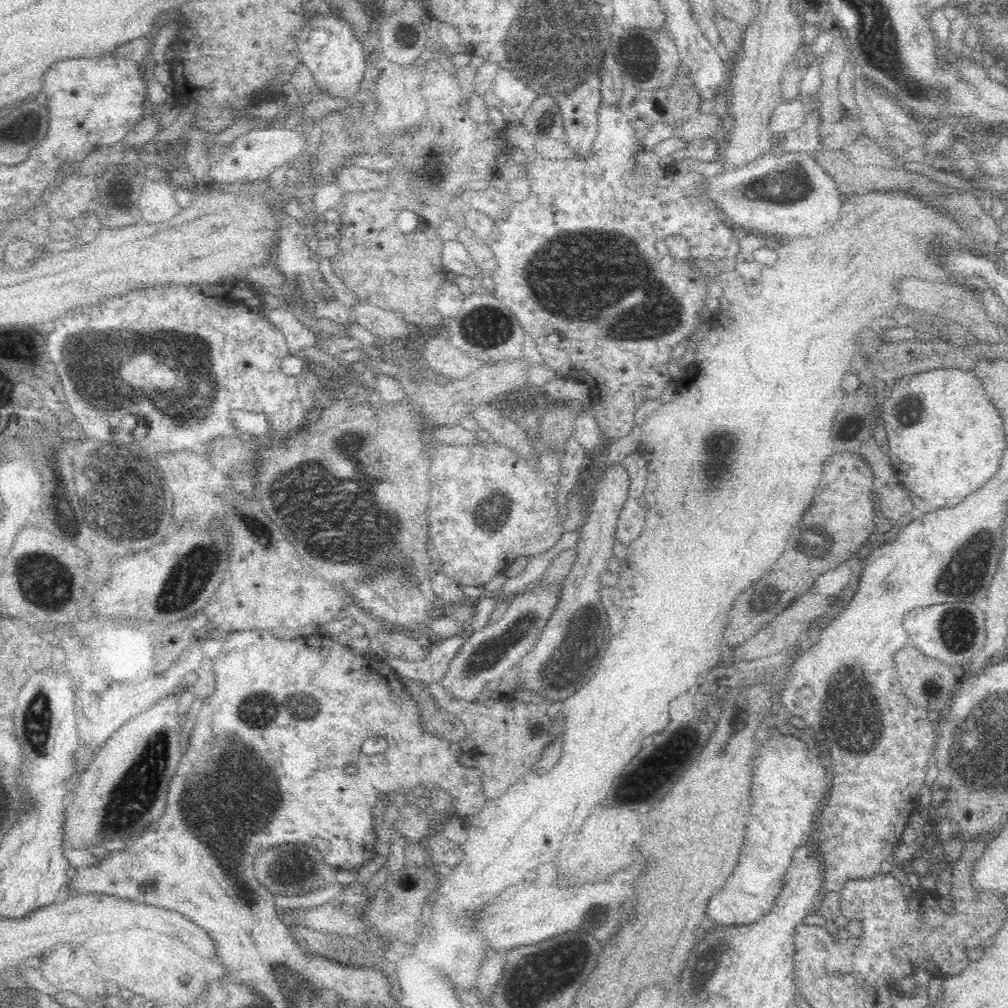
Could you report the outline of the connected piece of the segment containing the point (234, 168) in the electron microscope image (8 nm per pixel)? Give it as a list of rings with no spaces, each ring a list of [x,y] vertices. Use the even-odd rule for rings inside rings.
[[[268,128],[268,130],[252,130],[248,134],[242,134],[232,148],[224,156],[208,154],[210,160],[210,178],[218,184],[246,184],[246,182],[258,182],[266,180],[268,174],[272,174],[276,168],[288,164],[294,160],[306,146],[306,140],[294,130],[286,128]]]

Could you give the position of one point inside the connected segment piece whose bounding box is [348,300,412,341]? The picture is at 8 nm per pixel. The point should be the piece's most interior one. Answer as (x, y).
(379, 322)

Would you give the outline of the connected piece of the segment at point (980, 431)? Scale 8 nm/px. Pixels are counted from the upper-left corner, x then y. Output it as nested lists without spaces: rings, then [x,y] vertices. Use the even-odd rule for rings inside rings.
[[[956,368],[924,371],[924,398],[908,394],[914,390],[920,396],[920,376],[904,376],[888,385],[886,402],[890,402],[890,398],[902,400],[902,404],[906,404],[906,400],[920,400],[920,414],[914,414],[916,404],[912,404],[904,406],[908,412],[890,414],[884,411],[880,415],[888,432],[890,460],[898,468],[894,473],[904,478],[902,484],[906,490],[916,492],[934,508],[960,504],[1000,470],[1002,452],[1006,448],[1002,418],[990,404],[982,386],[973,370],[962,372]]]

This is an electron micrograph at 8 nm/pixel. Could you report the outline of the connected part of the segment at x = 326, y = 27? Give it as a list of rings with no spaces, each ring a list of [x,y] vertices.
[[[326,16],[326,18],[314,18],[312,24],[308,22],[300,32],[298,32],[297,52],[304,58],[304,64],[308,70],[312,70],[316,84],[322,84],[326,96],[334,98],[344,98],[349,102],[354,102],[358,94],[358,86],[362,82],[362,74],[366,70],[365,49],[363,43],[356,40],[357,36],[348,26],[348,22],[340,20],[338,16]]]

